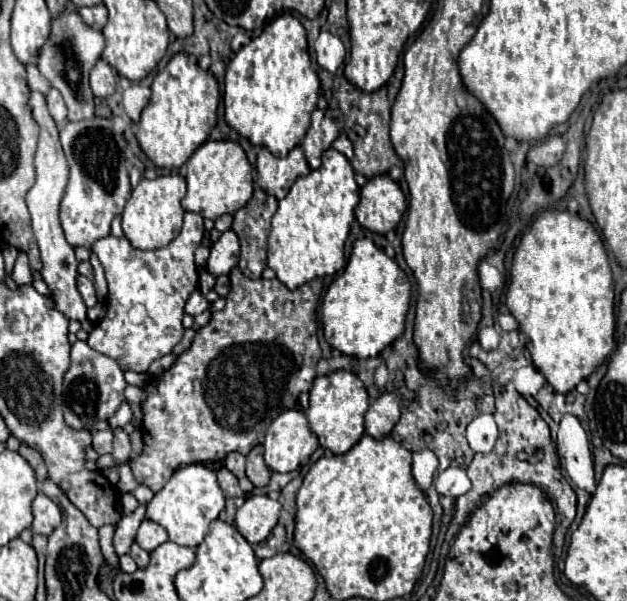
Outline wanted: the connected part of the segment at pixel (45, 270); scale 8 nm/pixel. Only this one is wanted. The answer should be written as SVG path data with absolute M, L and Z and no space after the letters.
M32 91L30 109L32 109L32 115L34 115L38 127L40 127L40 139L38 139L38 151L34 157L36 183L32 185L32 189L26 195L26 205L28 205L30 215L32 215L32 229L34 229L34 237L38 241L38 249L40 249L40 259L42 259L40 275L50 289L50 299L52 299L54 307L60 313L64 313L70 321L82 323L82 321L86 321L86 305L76 289L78 259L74 257L74 249L66 241L66 237L62 233L62 225L60 225L60 201L64 197L70 171L68 171L68 163L66 163L62 145L58 139L58 127L46 109L44 95Z

